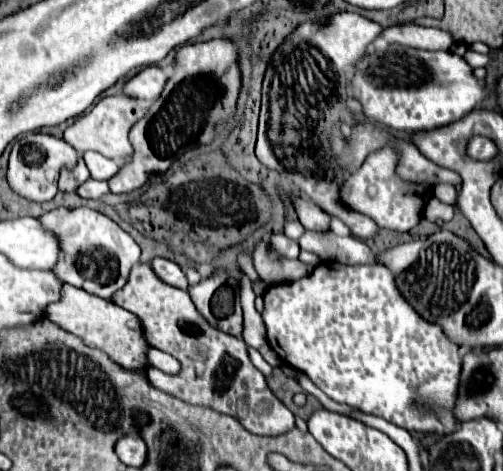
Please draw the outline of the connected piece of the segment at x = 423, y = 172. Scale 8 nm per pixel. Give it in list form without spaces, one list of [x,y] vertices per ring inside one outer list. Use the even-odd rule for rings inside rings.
[[[396,140],[396,146],[400,146],[400,170],[398,174],[404,180],[412,180],[412,182],[430,182],[432,186],[438,182],[450,182],[450,184],[460,184],[460,176],[452,170],[440,168],[436,164],[432,164],[426,156],[420,154],[420,150],[404,140]]]

